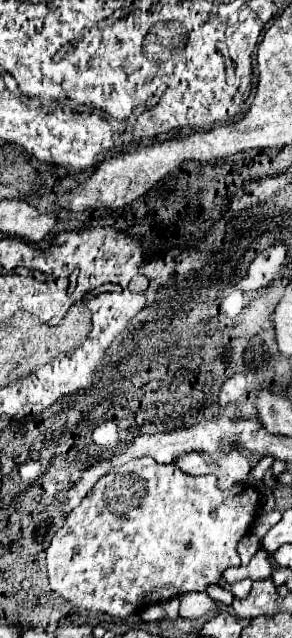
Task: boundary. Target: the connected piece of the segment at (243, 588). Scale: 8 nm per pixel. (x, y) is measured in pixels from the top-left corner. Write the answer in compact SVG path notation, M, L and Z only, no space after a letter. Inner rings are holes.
M220 577L220 583L218 583L218 585L220 585L220 587L224 587L226 591L230 591L232 595L240 599L244 599L248 597L250 593L252 581L250 581L250 579L245 579L241 582L228 585L228 583L226 583L226 579L224 579L224 577Z

